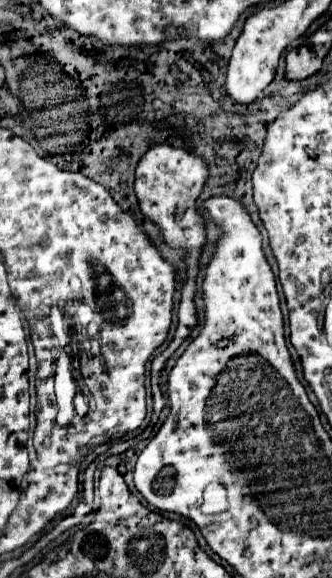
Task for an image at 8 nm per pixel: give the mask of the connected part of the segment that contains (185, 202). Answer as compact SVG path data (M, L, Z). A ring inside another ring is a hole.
M155 145L151 147L139 161L137 171L135 171L135 195L139 199L139 209L141 213L151 219L159 231L161 237L165 241L165 245L169 245L171 249L181 249L185 253L185 263L187 263L187 283L183 285L181 291L181 301L179 301L179 311L177 311L177 329L175 329L175 337L169 343L169 347L165 351L161 351L153 363L151 363L151 391L153 397L153 412L151 415L151 426L133 439L121 441L111 446L111 455L117 455L125 452L133 443L138 443L143 439L151 436L153 426L158 420L161 409L165 407L165 398L162 387L159 383L159 371L163 369L165 361L175 353L175 349L181 345L181 341L191 333L191 329L197 325L197 315L195 315L195 303L193 303L193 295L195 295L195 277L197 277L197 261L199 261L199 249L205 243L205 229L203 229L203 219L201 215L197 215L195 209L195 199L199 197L203 185L207 179L207 165L201 157L189 155L185 149L177 149L177 147L169 147L169 145Z

